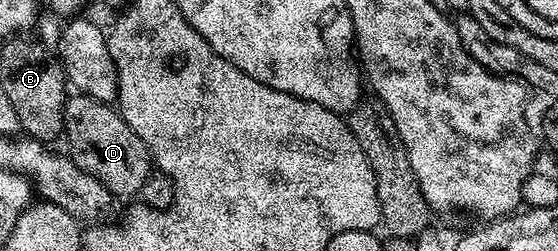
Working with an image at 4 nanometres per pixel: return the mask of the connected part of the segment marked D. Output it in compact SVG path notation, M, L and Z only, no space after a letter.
M84 95L70 96L65 102L65 132L63 137L64 140L69 140L67 153L73 158L73 162L79 167L83 167L83 171L95 175L95 179L99 179L99 183L103 183L103 187L107 187L113 192L114 198L136 198L140 194L143 183L147 183L147 175L151 171L149 151L142 139L139 139L139 136L128 126L112 104L97 101L94 97Z

